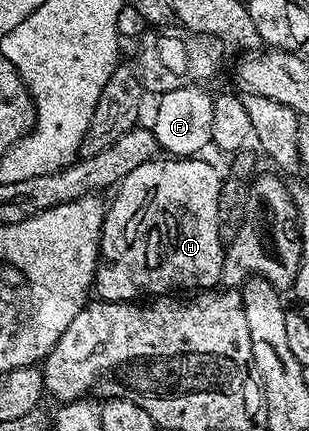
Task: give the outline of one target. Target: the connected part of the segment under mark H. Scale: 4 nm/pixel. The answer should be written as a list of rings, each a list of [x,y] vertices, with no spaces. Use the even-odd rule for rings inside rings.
[[[203,159],[159,160],[146,161],[137,171],[129,171],[114,190],[115,198],[106,206],[103,232],[99,235],[101,260],[95,267],[93,282],[94,292],[104,301],[135,301],[148,295],[170,294],[167,293],[170,289],[211,291],[220,284],[225,256],[225,245],[219,240],[217,227],[221,176],[209,162],[199,161]]]

